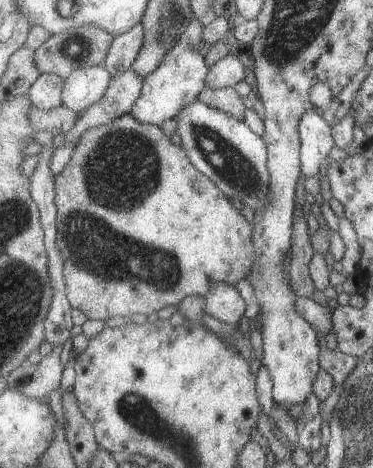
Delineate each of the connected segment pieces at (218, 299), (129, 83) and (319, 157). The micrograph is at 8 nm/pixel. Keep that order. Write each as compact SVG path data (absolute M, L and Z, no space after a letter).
M217 283L205 297L205 312L218 321L237 326L245 316L249 301L244 300L239 290L227 283Z
M132 68L114 76L105 96L83 111L75 126L66 134L66 143L79 143L90 128L111 124L133 108L142 91L144 78Z
M313 108L302 116L299 130L302 136L302 172L307 178L314 177L327 163L329 152L336 147L332 126L322 111Z

